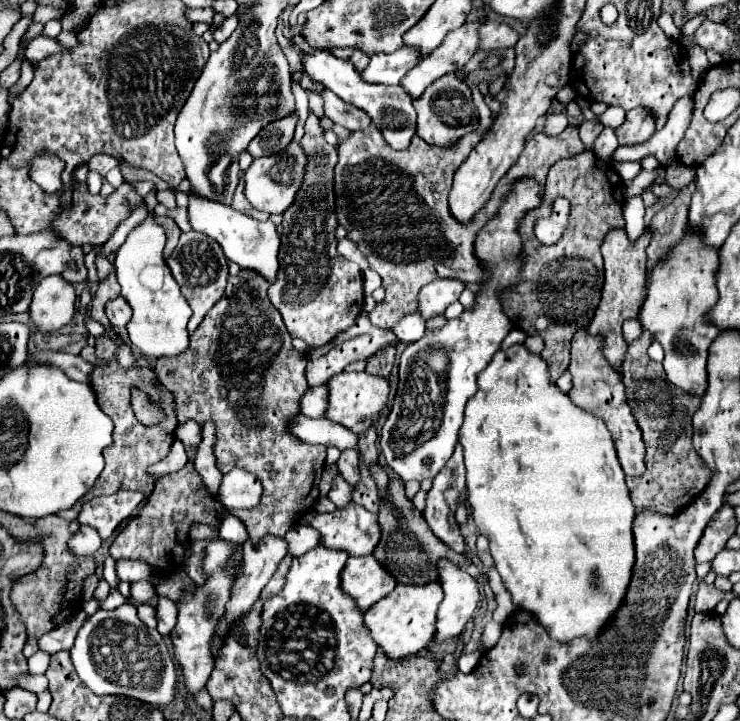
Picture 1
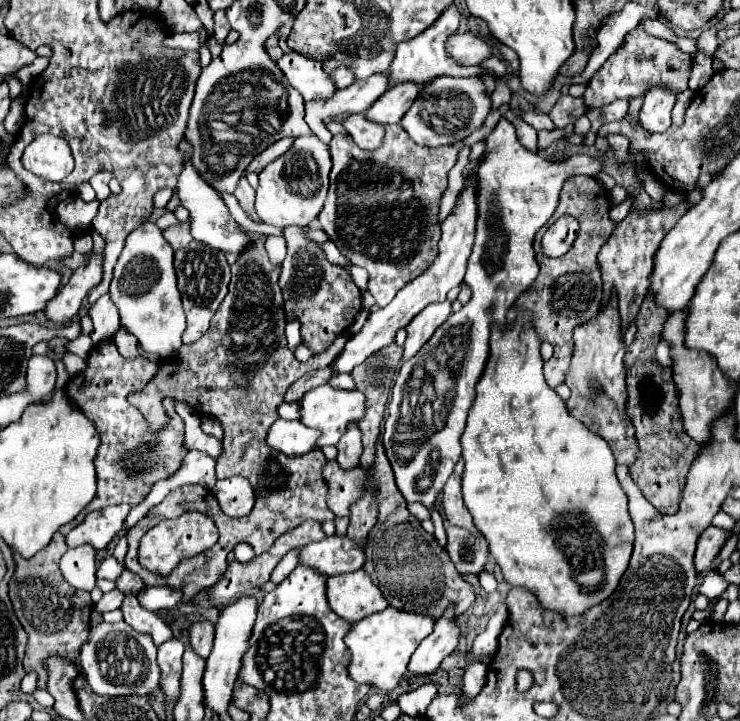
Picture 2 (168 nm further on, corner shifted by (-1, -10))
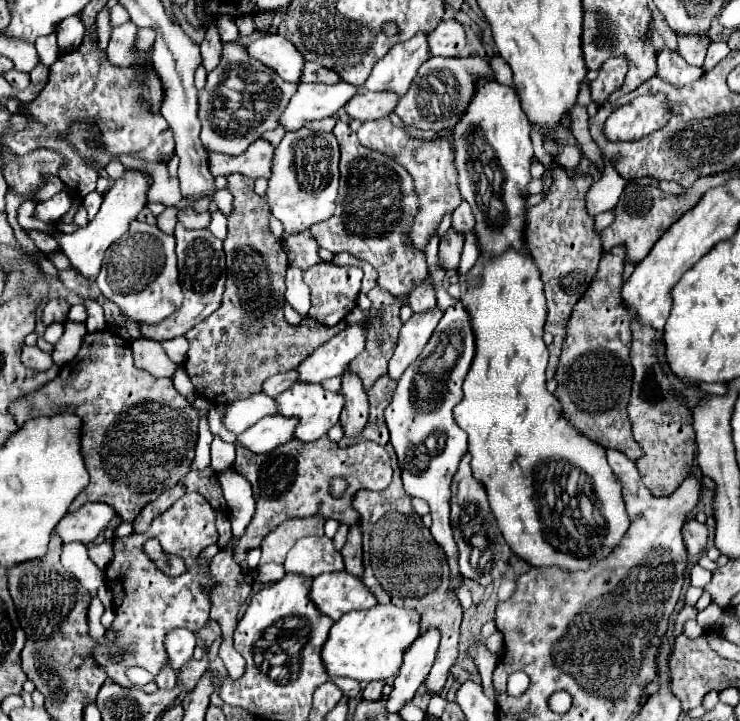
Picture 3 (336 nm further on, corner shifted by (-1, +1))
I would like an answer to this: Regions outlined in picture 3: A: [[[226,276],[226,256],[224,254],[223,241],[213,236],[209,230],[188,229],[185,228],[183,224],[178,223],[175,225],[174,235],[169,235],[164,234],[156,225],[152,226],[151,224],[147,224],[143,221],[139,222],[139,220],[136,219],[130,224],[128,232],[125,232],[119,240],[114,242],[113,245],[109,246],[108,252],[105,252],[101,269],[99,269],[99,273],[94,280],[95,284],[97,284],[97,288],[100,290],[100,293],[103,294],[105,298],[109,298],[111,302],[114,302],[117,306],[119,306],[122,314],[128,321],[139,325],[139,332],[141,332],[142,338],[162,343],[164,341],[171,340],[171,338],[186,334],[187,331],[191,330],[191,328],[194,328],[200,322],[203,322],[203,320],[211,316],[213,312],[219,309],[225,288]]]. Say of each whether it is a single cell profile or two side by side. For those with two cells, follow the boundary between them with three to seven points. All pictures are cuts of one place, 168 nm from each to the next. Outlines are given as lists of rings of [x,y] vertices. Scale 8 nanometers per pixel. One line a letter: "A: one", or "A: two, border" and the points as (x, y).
A: two, border (174, 235), (175, 257), (183, 295), (181, 305), (156, 324), (138, 324)

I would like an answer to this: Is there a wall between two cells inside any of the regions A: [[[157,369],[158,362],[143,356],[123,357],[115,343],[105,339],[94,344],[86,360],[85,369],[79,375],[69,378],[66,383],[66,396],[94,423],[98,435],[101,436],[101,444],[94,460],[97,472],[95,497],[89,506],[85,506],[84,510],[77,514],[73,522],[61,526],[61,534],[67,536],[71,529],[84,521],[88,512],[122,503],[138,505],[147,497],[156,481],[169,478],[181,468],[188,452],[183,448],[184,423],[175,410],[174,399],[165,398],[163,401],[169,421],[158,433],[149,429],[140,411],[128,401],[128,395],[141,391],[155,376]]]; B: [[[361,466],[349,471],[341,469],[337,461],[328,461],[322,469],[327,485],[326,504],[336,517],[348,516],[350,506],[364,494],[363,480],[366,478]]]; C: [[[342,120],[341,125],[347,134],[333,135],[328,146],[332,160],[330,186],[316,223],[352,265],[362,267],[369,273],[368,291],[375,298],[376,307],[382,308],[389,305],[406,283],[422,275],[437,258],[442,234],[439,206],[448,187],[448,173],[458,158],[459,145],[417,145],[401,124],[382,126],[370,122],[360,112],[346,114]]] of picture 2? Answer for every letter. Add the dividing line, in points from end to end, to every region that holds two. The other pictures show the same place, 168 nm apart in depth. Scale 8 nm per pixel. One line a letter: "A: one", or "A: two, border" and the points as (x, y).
A: one
B: one
C: two, border (384, 126), (381, 143), (375, 149), (362, 148), (347, 134)

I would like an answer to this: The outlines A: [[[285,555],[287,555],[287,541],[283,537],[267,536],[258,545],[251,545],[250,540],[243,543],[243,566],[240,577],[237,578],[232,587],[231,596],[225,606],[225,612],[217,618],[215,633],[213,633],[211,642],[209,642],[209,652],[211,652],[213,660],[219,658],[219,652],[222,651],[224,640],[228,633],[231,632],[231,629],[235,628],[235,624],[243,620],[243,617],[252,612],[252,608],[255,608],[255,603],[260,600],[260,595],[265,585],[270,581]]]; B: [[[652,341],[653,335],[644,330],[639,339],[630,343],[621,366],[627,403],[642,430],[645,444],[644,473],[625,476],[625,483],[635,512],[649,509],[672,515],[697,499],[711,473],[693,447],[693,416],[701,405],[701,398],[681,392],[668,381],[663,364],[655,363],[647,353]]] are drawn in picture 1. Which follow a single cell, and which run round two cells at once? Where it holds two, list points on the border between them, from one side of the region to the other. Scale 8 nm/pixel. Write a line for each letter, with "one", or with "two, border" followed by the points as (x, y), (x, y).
A: one
B: one

